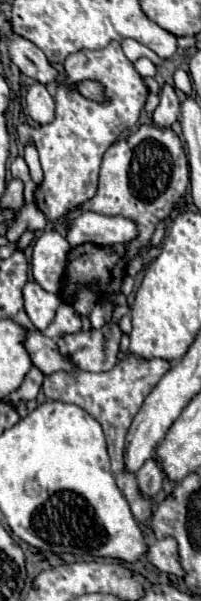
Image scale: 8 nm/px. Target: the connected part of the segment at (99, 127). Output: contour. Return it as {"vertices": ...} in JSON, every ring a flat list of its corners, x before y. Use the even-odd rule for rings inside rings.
{"vertices":[[109,43,101,51,77,51,75,55,69,55,65,59,65,80,55,93,55,119,47,125,17,127,21,145,35,145,39,151,45,177,35,189,35,205,49,221,59,221,63,213,95,197,103,153,117,141,117,137,125,129,137,123,147,95,149,91,143,83,143,77,125,57,121,43],[85,79,97,80,103,85,109,105,103,107,101,103,89,101,73,91,69,85,65,85]]}

